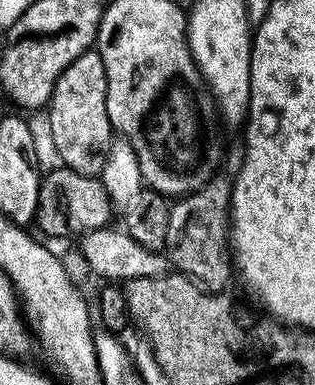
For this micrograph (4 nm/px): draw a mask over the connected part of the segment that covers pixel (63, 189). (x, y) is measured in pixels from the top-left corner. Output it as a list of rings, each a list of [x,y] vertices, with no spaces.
[[[57,167],[50,174],[43,176],[38,183],[38,202],[34,212],[34,221],[39,234],[47,233],[50,237],[81,238],[83,233],[105,229],[111,224],[110,196],[98,177],[80,175],[65,167]]]

